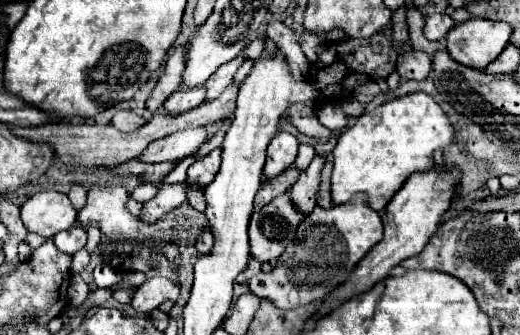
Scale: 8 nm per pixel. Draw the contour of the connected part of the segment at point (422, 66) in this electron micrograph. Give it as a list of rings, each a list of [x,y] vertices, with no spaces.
[[[414,49],[404,51],[396,61],[396,71],[404,79],[416,79],[416,81],[426,79],[430,69],[432,69],[432,59],[424,51],[414,51]]]

